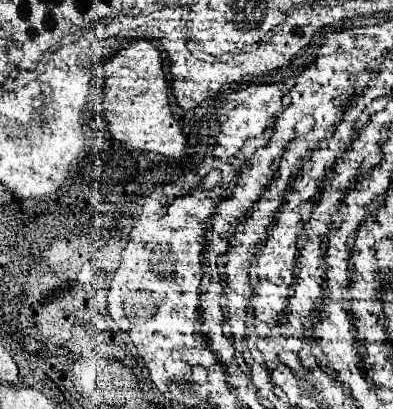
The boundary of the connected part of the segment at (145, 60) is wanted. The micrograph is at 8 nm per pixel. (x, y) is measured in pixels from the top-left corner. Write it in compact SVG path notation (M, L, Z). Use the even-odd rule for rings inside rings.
M135 41L129 47L121 49L103 65L103 101L101 101L101 117L107 121L107 131L113 139L131 145L139 151L153 151L165 157L181 157L185 149L185 135L177 119L171 113L169 105L169 83L165 79L163 61L157 47L149 41Z

